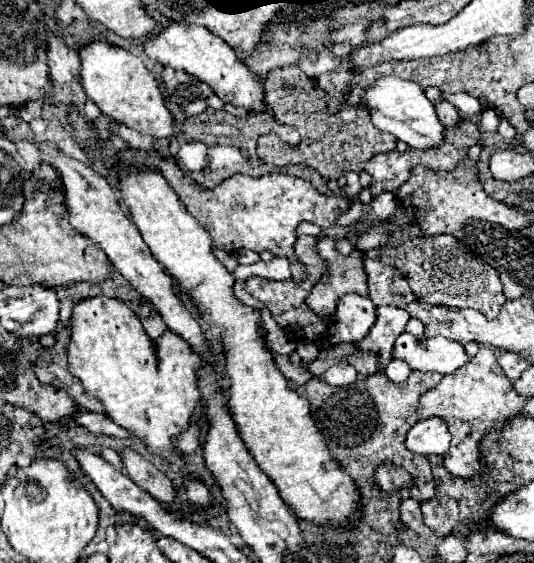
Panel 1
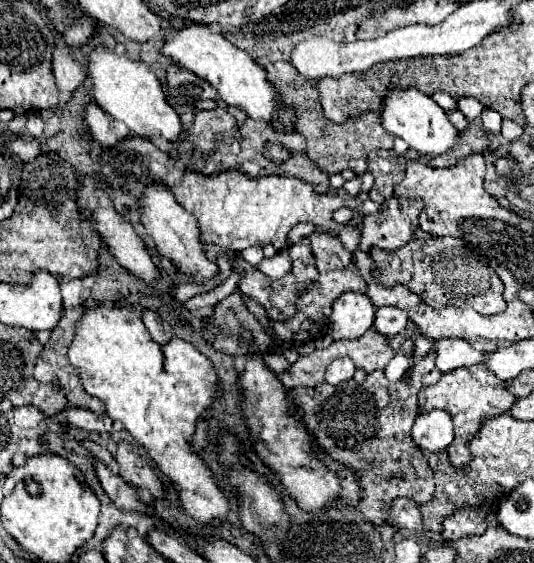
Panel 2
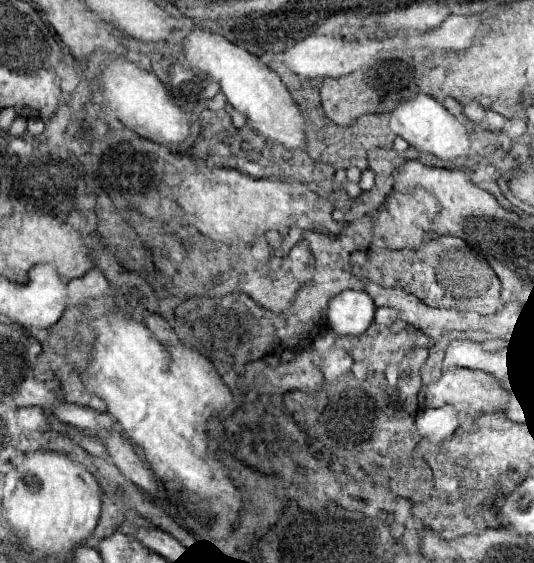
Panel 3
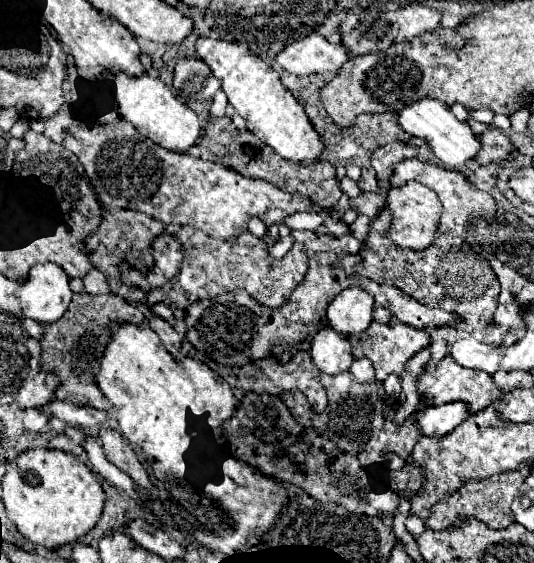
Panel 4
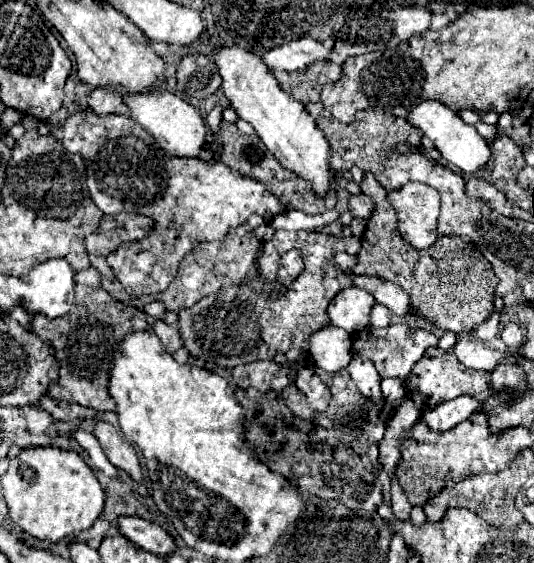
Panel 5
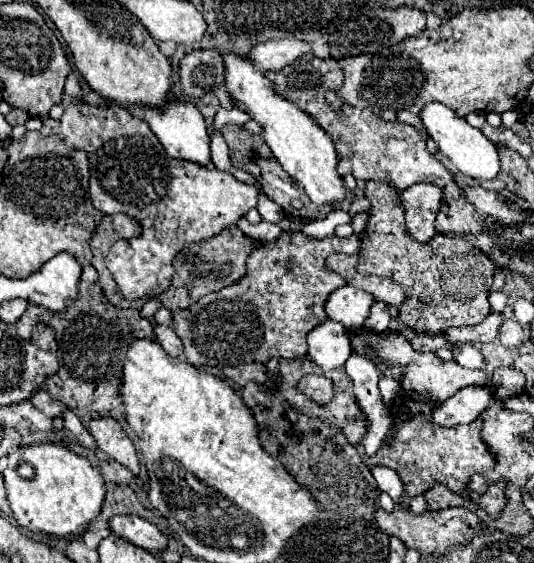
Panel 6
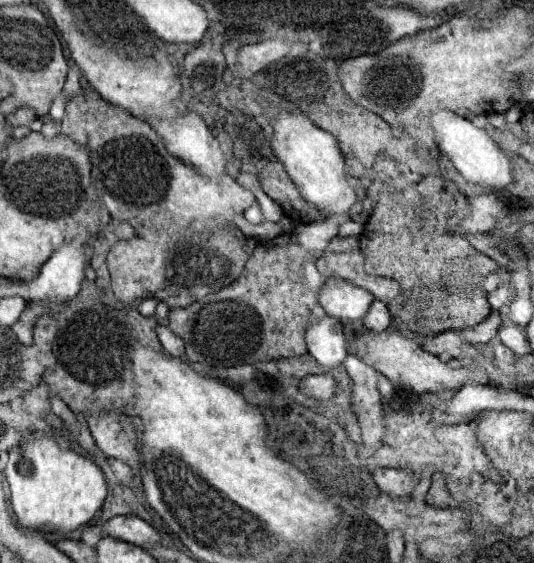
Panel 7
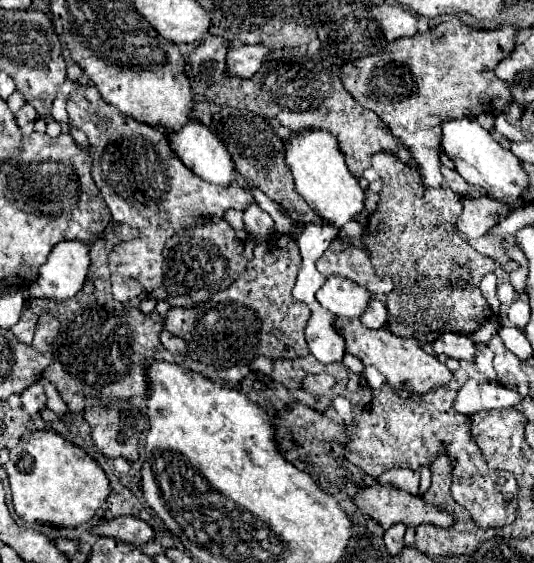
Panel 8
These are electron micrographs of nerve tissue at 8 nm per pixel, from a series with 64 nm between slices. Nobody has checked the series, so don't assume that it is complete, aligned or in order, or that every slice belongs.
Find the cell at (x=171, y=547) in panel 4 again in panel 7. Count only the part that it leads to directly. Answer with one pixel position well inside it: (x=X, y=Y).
(x=134, y=530)

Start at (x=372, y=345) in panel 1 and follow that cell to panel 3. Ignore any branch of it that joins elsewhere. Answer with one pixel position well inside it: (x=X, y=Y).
(x=387, y=317)

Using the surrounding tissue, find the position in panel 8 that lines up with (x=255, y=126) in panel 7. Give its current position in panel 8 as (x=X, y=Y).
(x=255, y=126)

